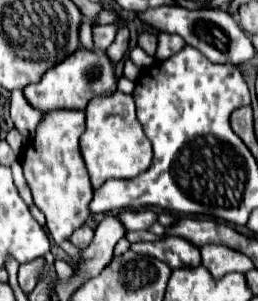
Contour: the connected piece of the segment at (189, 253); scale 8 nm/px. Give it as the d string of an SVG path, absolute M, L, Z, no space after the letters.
M166 236L164 240L156 240L156 242L138 242L130 246L132 252L136 254L148 254L154 258L160 258L162 262L166 262L170 268L184 268L184 266L200 266L200 250L184 240L184 238L176 238L176 236Z

